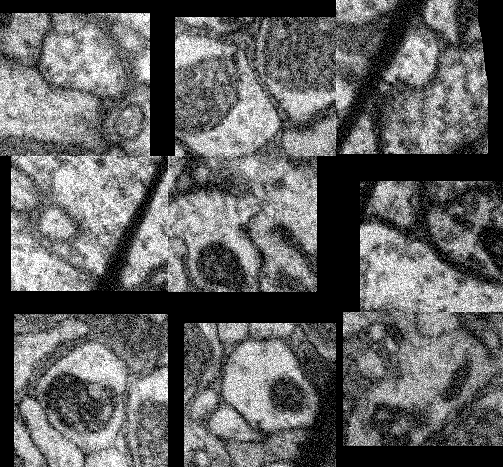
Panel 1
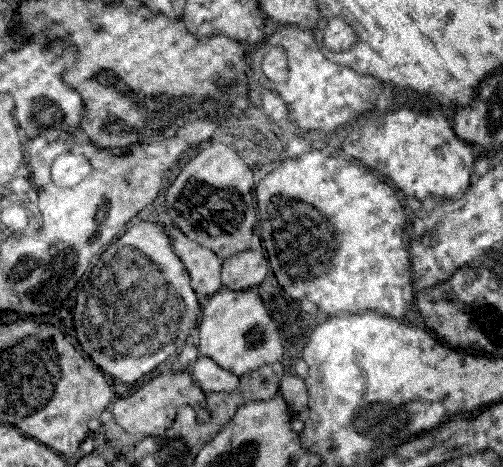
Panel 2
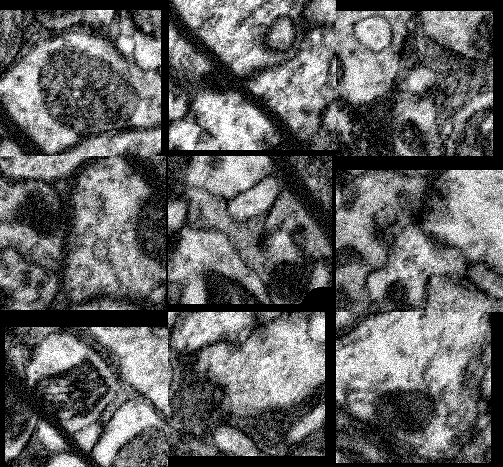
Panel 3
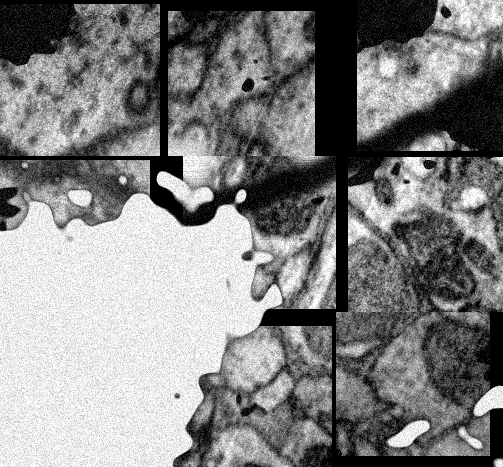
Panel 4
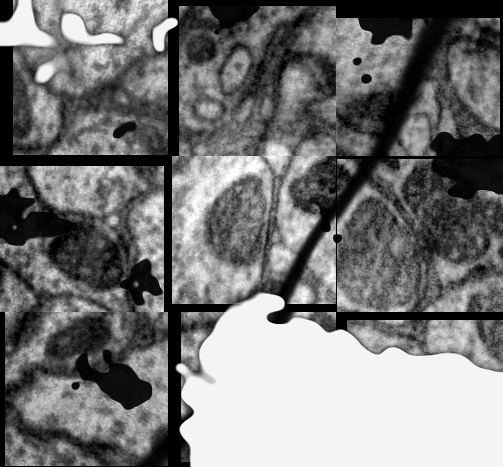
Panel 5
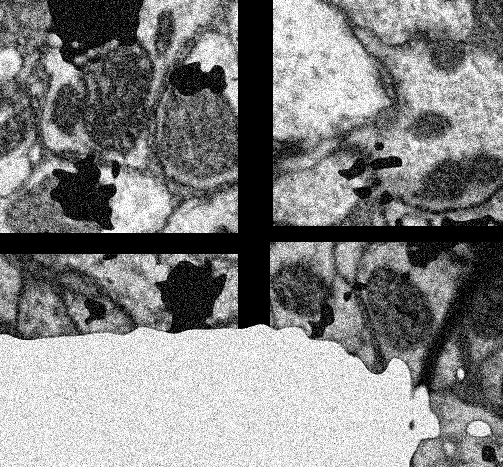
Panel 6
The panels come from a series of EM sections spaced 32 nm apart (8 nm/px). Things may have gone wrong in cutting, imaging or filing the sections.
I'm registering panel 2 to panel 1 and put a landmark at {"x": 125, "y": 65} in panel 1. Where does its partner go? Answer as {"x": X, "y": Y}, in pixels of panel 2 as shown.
{"x": 260, "y": 5}

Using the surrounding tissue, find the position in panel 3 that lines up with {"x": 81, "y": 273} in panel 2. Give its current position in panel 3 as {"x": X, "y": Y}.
{"x": 349, "y": 141}

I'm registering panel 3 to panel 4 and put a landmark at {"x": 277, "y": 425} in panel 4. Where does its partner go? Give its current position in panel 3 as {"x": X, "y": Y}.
{"x": 249, "y": 235}

